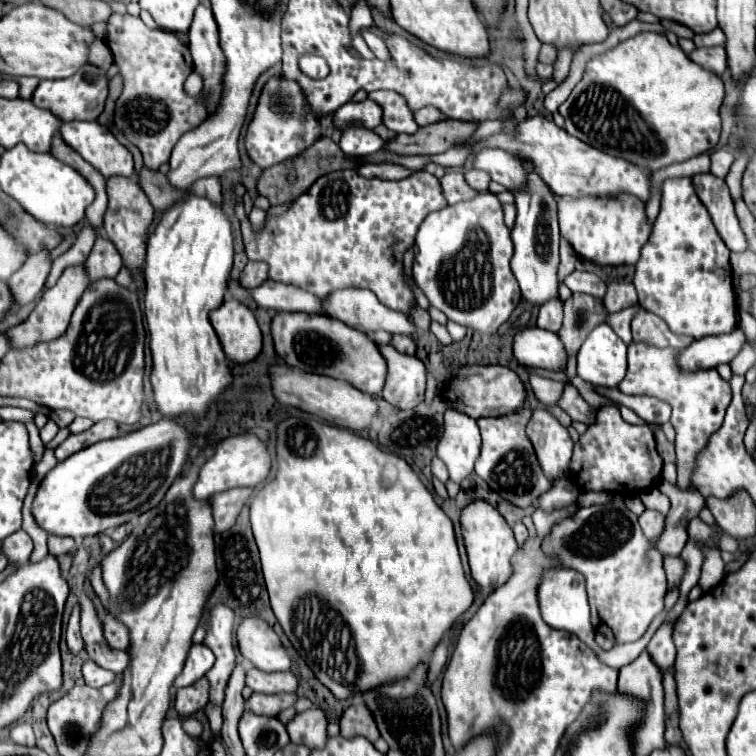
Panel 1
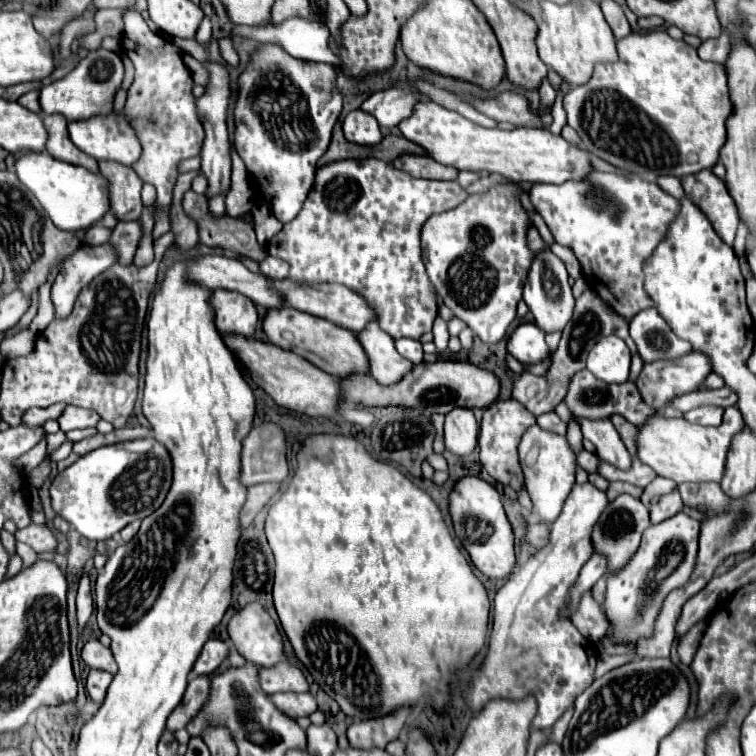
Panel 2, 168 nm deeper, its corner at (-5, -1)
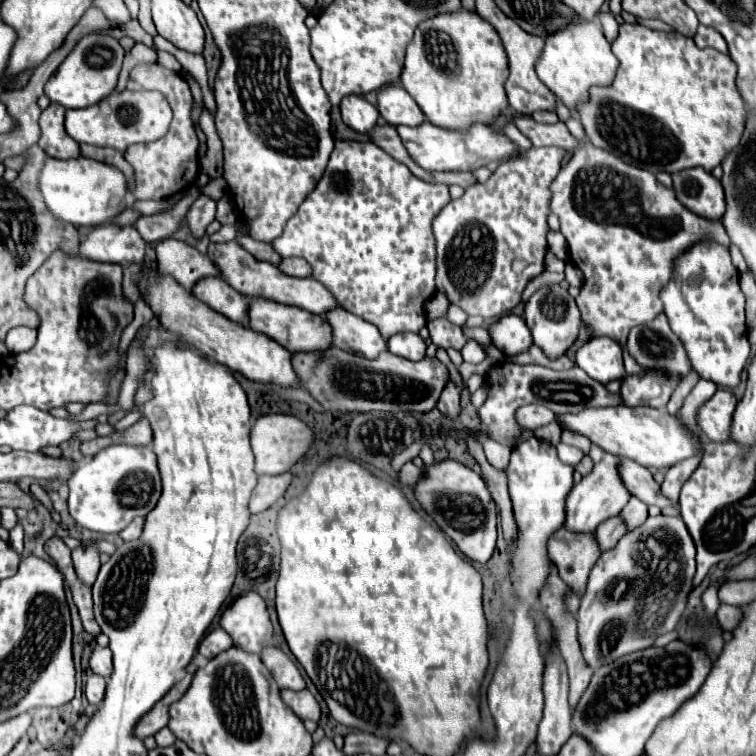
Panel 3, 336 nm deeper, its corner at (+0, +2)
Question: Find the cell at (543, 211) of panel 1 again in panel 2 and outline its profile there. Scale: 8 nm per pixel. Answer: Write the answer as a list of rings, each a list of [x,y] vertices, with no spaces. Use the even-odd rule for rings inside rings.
[[[545,250],[543,254],[535,256],[529,276],[527,276],[525,290],[523,290],[523,300],[527,302],[527,306],[535,318],[535,324],[545,334],[561,332],[565,328],[565,324],[571,320],[573,308],[575,308],[575,298],[571,294],[571,286],[567,282],[567,270],[565,270],[563,262],[551,250]]]

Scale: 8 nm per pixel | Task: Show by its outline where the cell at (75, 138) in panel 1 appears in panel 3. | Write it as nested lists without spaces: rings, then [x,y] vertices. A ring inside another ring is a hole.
[[[122,91],[112,93],[104,101],[88,109],[68,109],[66,111],[66,133],[78,141],[96,147],[112,147],[126,151],[134,143],[148,143],[160,139],[172,121],[172,109],[162,93],[156,91]]]

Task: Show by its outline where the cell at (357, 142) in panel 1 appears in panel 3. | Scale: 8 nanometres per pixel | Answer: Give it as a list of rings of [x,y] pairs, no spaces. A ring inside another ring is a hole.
[[[348,95],[340,103],[340,109],[342,109],[342,121],[350,129],[358,133],[370,133],[374,129],[378,119],[378,109],[372,103],[368,103],[364,97]]]

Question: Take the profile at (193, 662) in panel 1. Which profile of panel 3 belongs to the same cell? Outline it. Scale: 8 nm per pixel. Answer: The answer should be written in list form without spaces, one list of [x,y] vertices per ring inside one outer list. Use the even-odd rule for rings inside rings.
[[[212,629],[200,643],[198,647],[198,653],[204,657],[204,659],[214,659],[216,655],[220,655],[222,651],[230,649],[232,647],[232,639],[230,635],[224,631],[224,629]]]

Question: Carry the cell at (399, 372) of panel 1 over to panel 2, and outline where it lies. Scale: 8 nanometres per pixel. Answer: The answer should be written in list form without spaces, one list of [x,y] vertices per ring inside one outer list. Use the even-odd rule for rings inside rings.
[[[377,322],[357,332],[357,340],[361,340],[365,354],[369,356],[369,370],[379,384],[393,384],[413,368],[413,362],[401,358],[395,350],[393,338],[385,334]]]

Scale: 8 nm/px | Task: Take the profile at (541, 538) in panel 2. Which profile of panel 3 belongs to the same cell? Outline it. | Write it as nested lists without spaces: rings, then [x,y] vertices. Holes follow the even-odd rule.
[[[558,529],[548,537],[546,549],[548,557],[556,563],[562,581],[574,587],[580,597],[584,597],[588,575],[600,557],[596,553],[596,541],[592,541],[592,535],[576,537],[576,533]]]

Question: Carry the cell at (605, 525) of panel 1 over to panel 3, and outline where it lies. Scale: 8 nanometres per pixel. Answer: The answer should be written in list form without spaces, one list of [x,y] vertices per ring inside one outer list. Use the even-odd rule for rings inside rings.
[[[630,497],[630,501],[626,503],[626,507],[622,509],[620,517],[622,517],[622,521],[626,523],[626,531],[630,533],[630,531],[634,531],[636,527],[640,527],[640,525],[646,521],[646,517],[648,517],[648,507],[646,507],[646,503],[642,503],[640,499]]]

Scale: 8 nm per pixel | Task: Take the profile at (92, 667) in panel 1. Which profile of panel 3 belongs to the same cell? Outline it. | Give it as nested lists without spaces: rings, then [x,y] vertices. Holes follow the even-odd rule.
[[[90,673],[88,681],[84,685],[84,693],[86,693],[88,703],[98,705],[102,701],[102,697],[104,697],[104,689],[106,689],[106,679],[96,675],[96,673]]]

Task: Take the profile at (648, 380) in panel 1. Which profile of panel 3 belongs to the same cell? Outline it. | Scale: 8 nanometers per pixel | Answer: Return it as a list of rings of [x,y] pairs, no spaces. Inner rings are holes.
[[[718,389],[718,393],[708,399],[696,413],[696,423],[704,437],[710,441],[728,441],[728,425],[732,421],[732,409],[736,399],[728,389]]]

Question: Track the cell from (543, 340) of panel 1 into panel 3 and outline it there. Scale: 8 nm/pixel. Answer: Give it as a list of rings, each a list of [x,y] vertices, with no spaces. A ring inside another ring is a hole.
[[[506,315],[500,321],[496,321],[490,327],[492,343],[504,353],[504,355],[518,355],[528,351],[532,347],[532,335],[528,333],[528,327],[522,317],[518,315]]]

